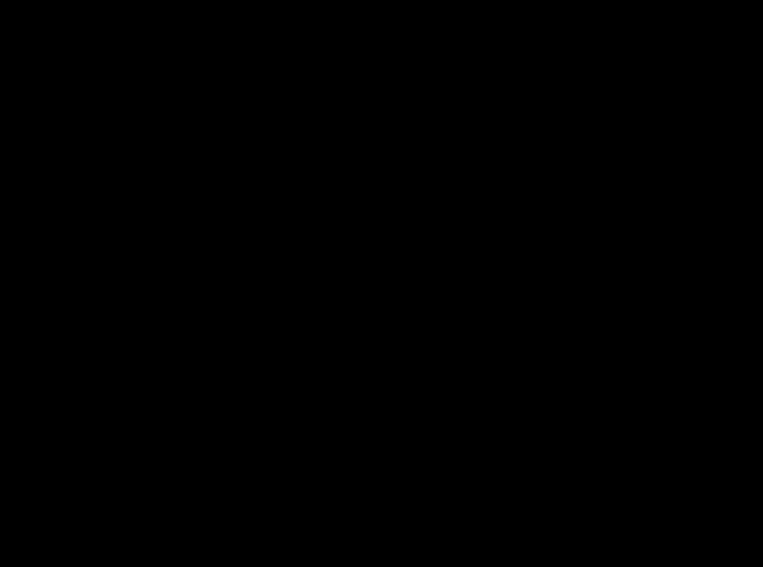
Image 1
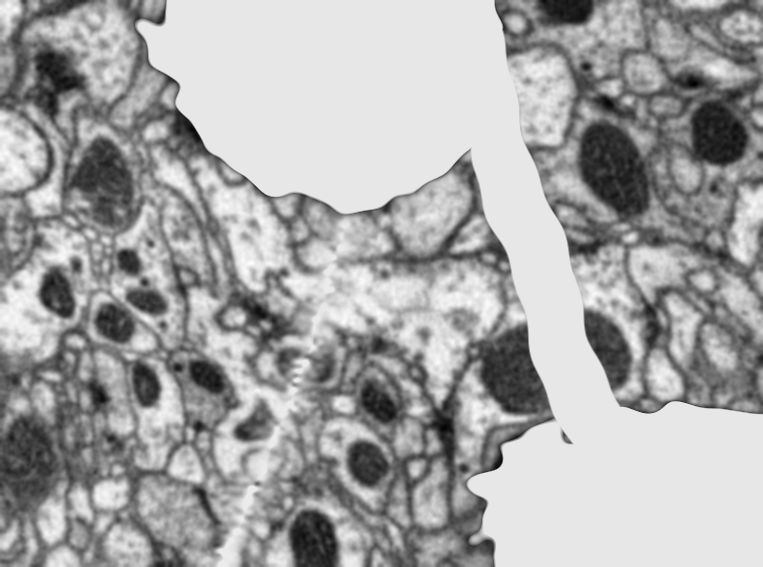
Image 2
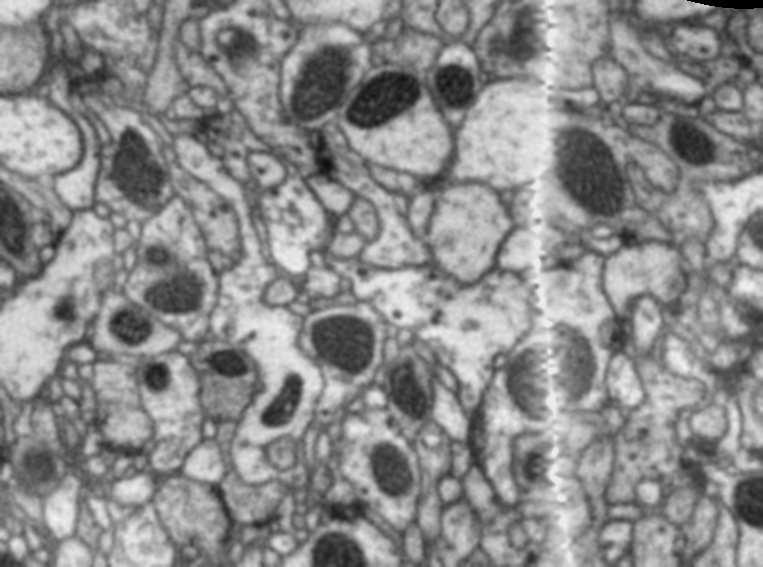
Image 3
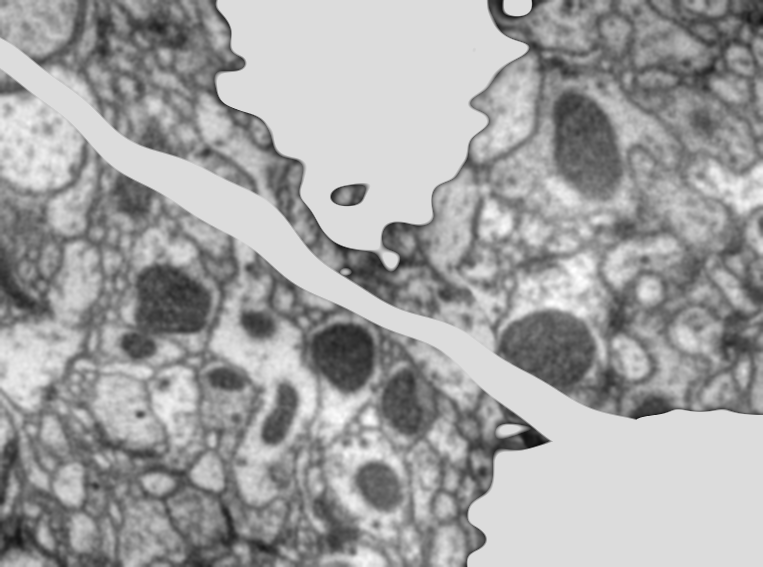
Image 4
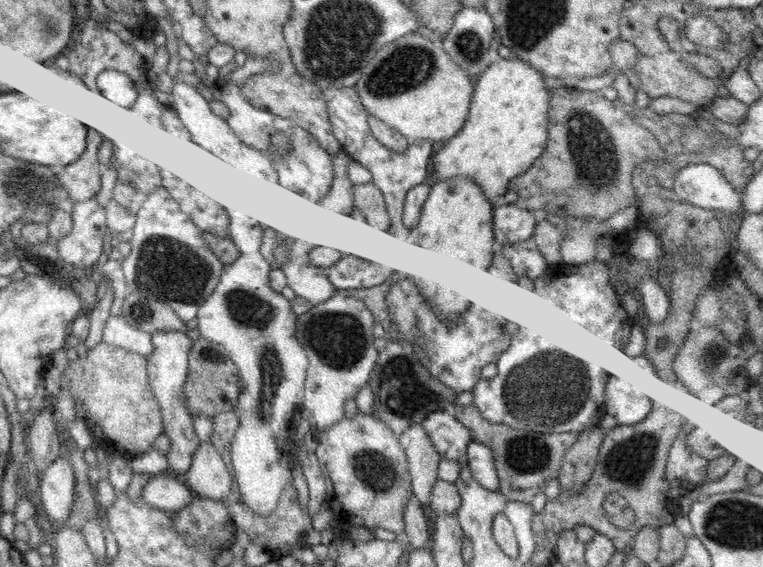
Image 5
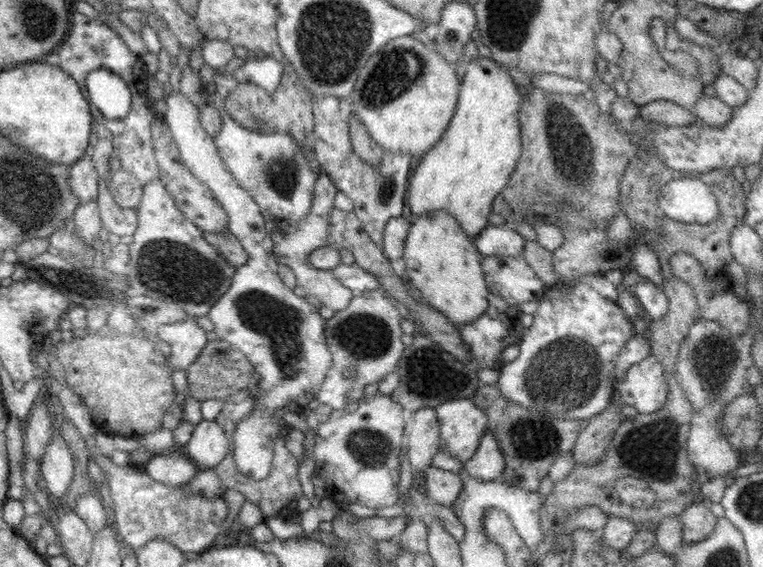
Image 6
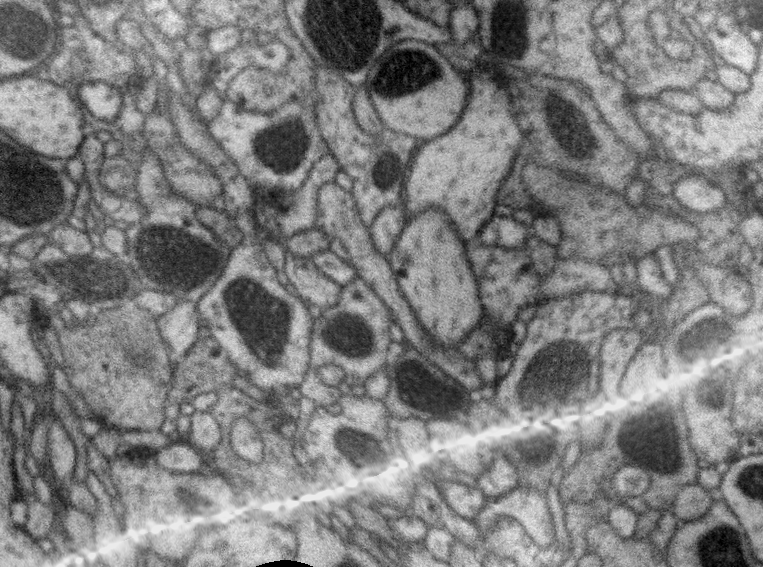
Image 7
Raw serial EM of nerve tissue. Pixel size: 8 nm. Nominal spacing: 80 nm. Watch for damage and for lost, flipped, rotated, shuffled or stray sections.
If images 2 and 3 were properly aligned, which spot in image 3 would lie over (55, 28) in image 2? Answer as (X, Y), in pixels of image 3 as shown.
(78, 21)

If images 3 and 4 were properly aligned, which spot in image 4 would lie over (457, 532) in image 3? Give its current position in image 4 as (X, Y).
(454, 542)

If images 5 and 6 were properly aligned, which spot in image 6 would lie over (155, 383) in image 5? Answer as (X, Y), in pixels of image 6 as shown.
(161, 370)

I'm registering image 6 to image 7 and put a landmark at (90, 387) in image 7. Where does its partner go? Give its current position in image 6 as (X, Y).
(85, 390)

